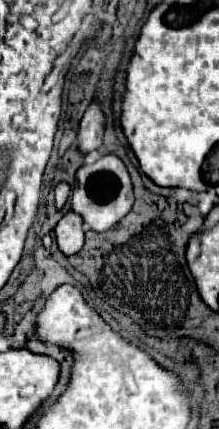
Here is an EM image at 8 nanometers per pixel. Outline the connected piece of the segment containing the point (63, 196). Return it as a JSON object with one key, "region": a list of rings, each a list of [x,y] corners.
{"region":[[[57,183],[57,187],[55,187],[55,207],[57,207],[57,211],[63,209],[69,193],[71,193],[71,189],[69,189],[67,183]]]}

